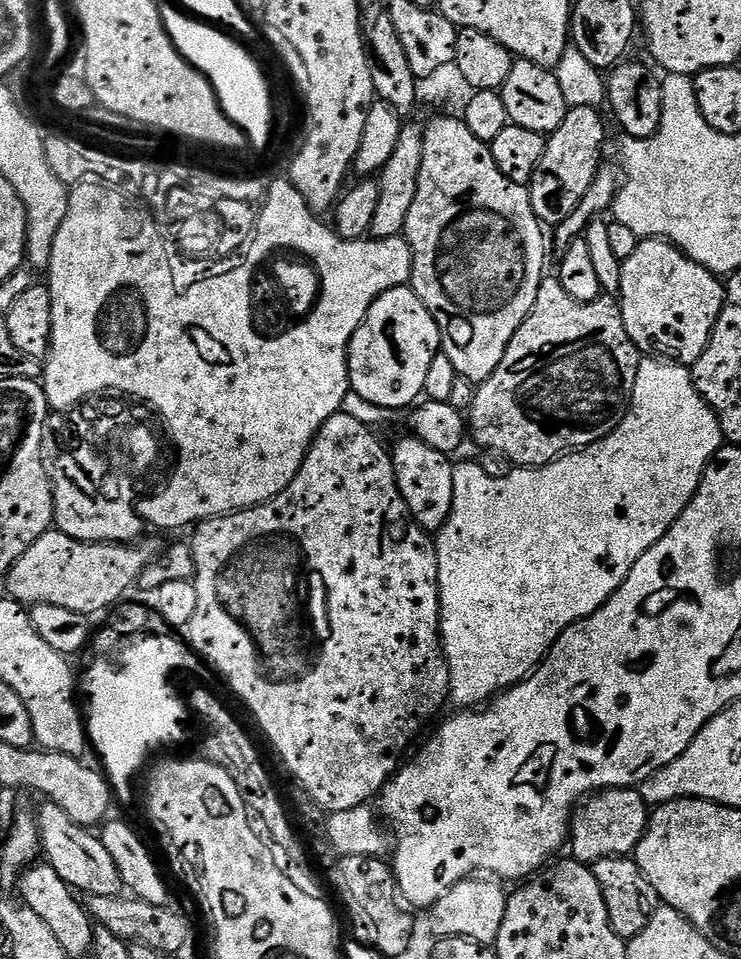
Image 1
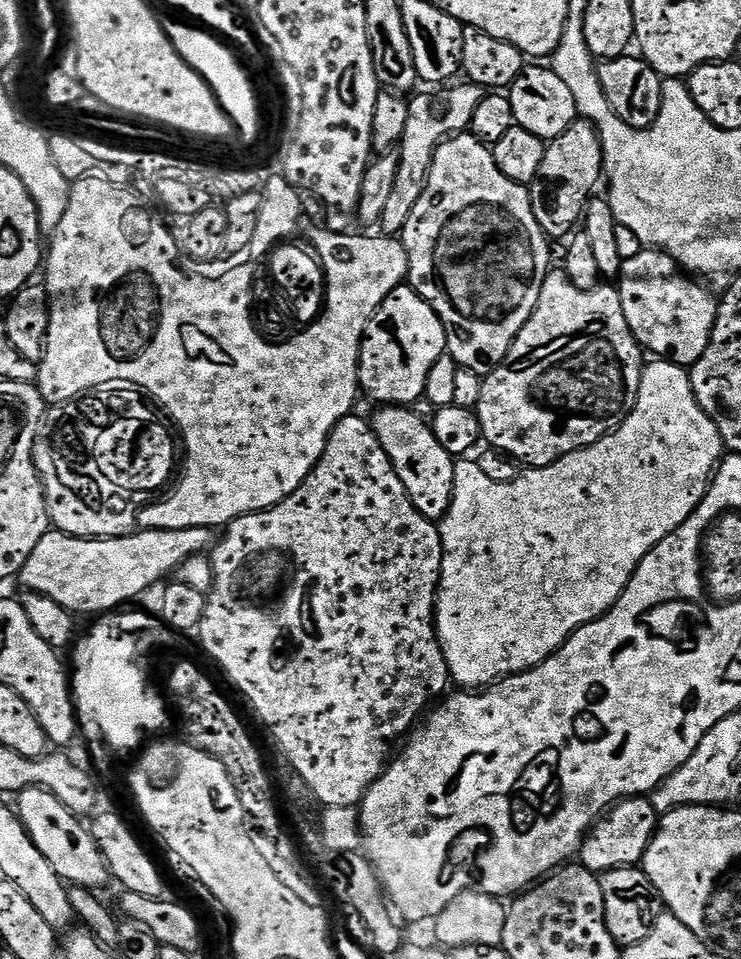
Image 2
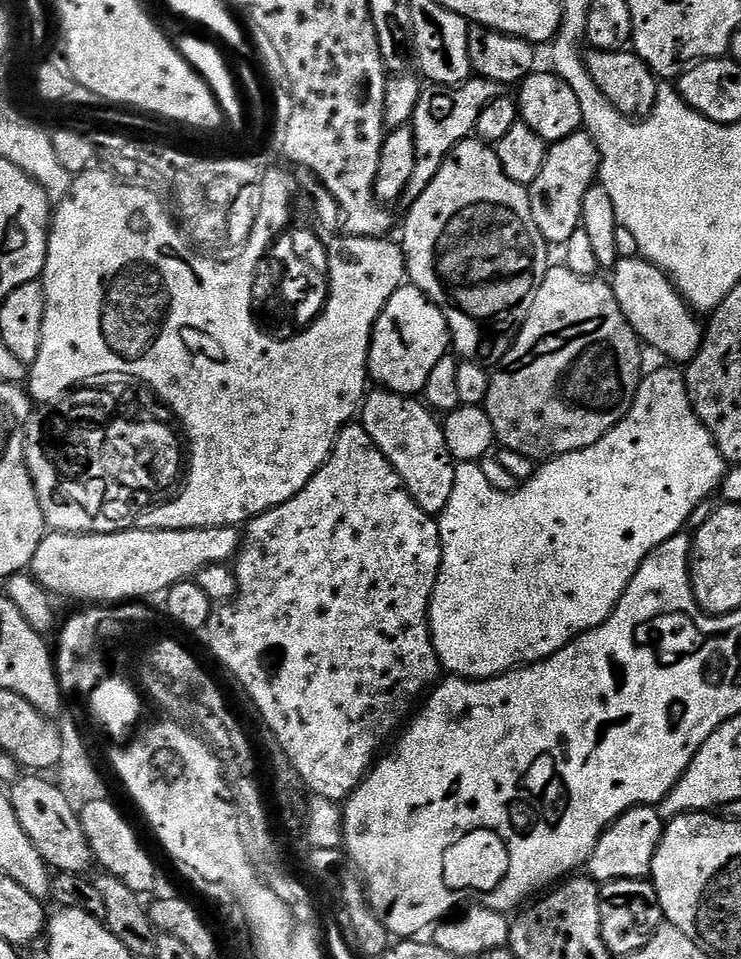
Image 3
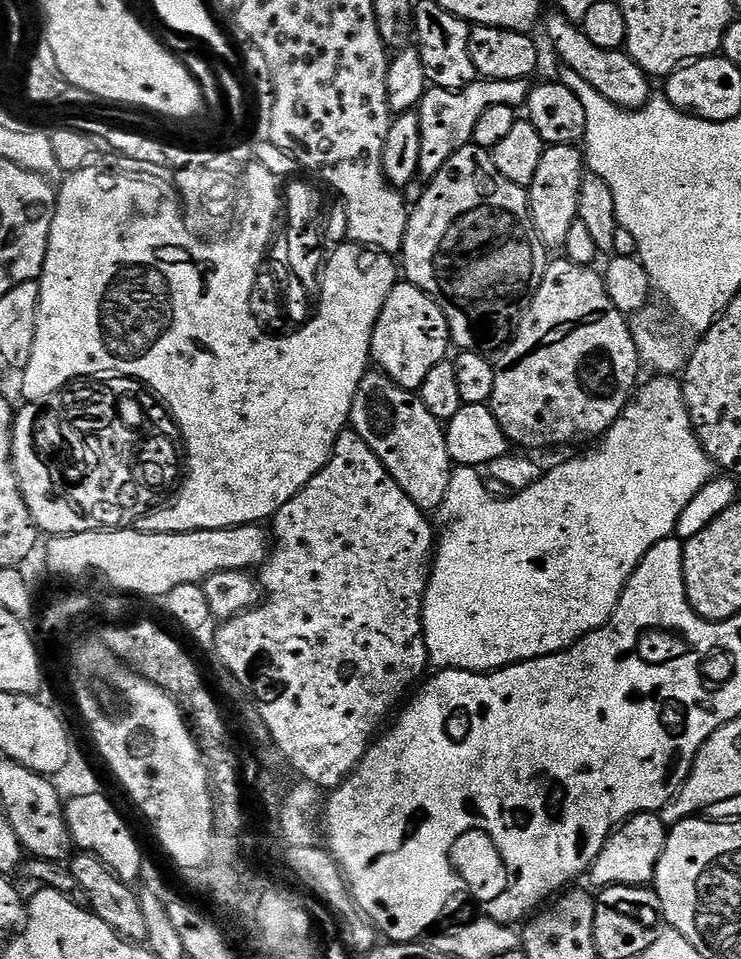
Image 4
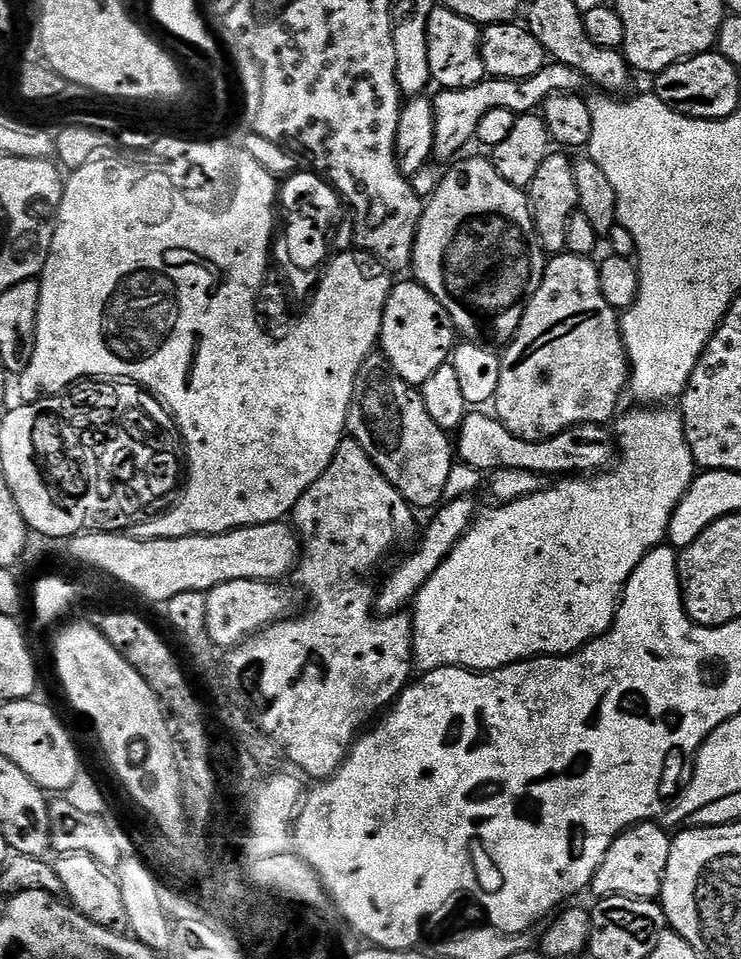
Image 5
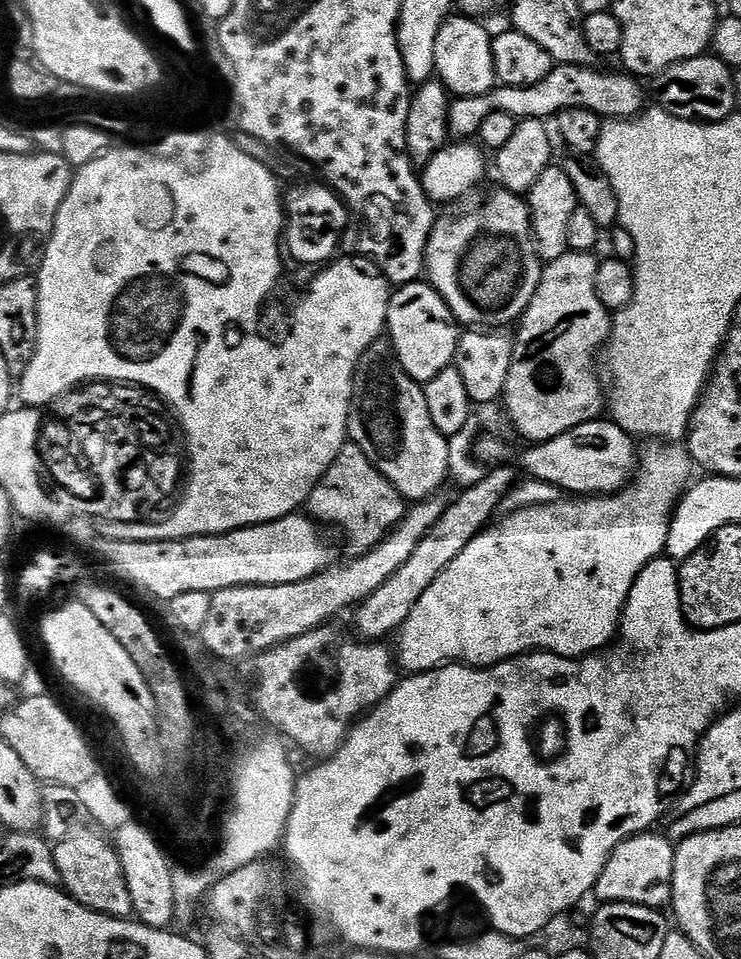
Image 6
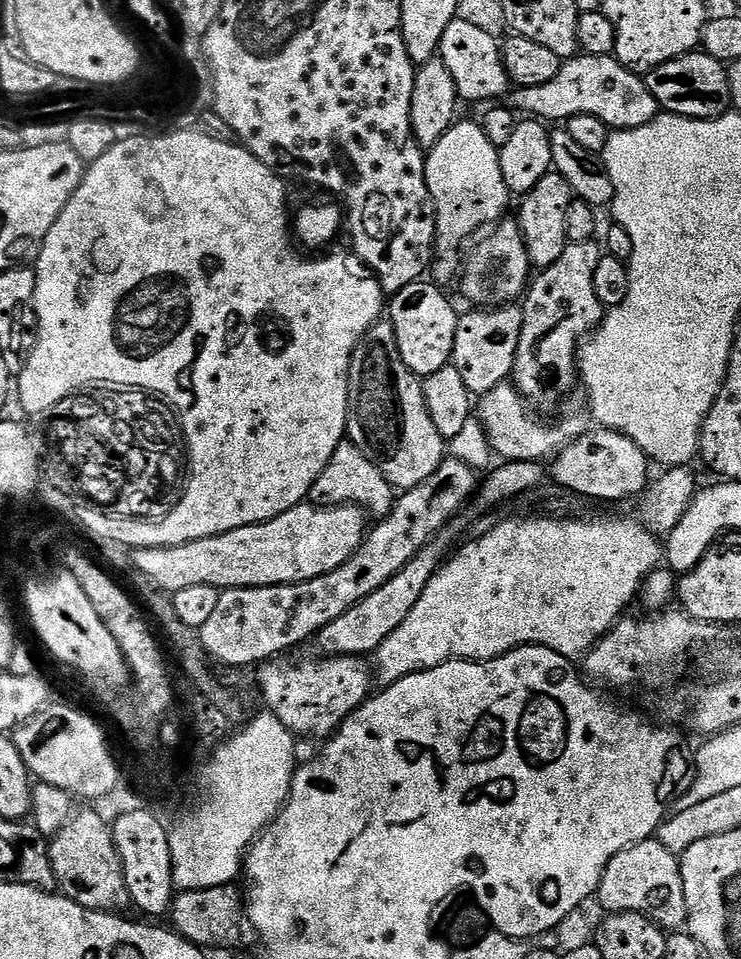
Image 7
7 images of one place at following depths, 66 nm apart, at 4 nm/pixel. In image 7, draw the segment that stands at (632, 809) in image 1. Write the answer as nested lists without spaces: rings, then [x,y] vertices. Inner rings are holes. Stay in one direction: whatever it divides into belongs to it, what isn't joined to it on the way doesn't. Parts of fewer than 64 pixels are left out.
[[[656,838],[638,842],[610,858],[600,879],[599,900],[605,913],[642,914],[665,930],[680,930],[688,923],[686,890],[682,890],[678,856],[660,844]]]

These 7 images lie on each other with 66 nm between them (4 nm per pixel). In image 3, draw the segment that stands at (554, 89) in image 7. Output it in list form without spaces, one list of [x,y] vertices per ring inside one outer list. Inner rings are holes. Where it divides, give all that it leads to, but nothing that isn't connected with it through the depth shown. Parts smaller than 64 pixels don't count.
[[[469,78],[455,86],[428,86],[421,91],[410,125],[414,134],[414,172],[402,197],[405,205],[411,206],[422,190],[434,182],[445,158],[475,133],[478,114],[482,114],[491,100],[505,95],[505,92],[505,85],[479,78]]]

